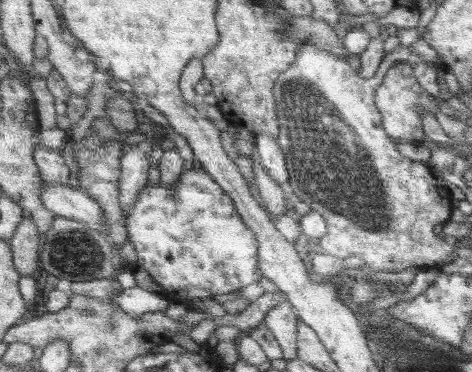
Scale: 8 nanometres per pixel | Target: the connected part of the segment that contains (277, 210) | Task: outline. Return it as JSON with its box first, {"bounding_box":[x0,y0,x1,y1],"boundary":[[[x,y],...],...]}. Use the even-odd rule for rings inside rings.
{"bounding_box":[252,157,287,218],"boundary":[[[256,157],[252,160],[255,185],[257,185],[261,199],[263,199],[265,209],[269,211],[269,218],[281,217],[285,214],[287,196],[284,195],[280,186],[276,183],[277,181],[267,173],[261,162],[257,161]]]}

